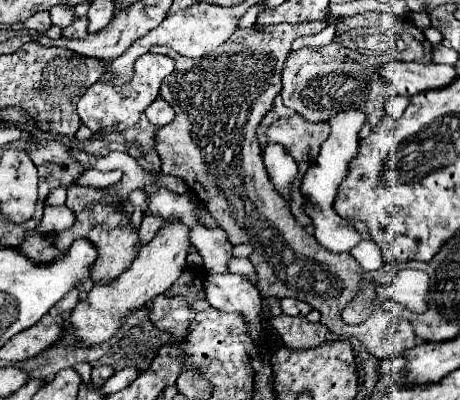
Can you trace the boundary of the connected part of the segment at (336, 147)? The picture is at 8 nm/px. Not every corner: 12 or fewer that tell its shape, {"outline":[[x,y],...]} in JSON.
{"outline":[[361,109],[331,117],[301,191],[315,239],[333,253],[363,237],[333,200],[359,153]]}

